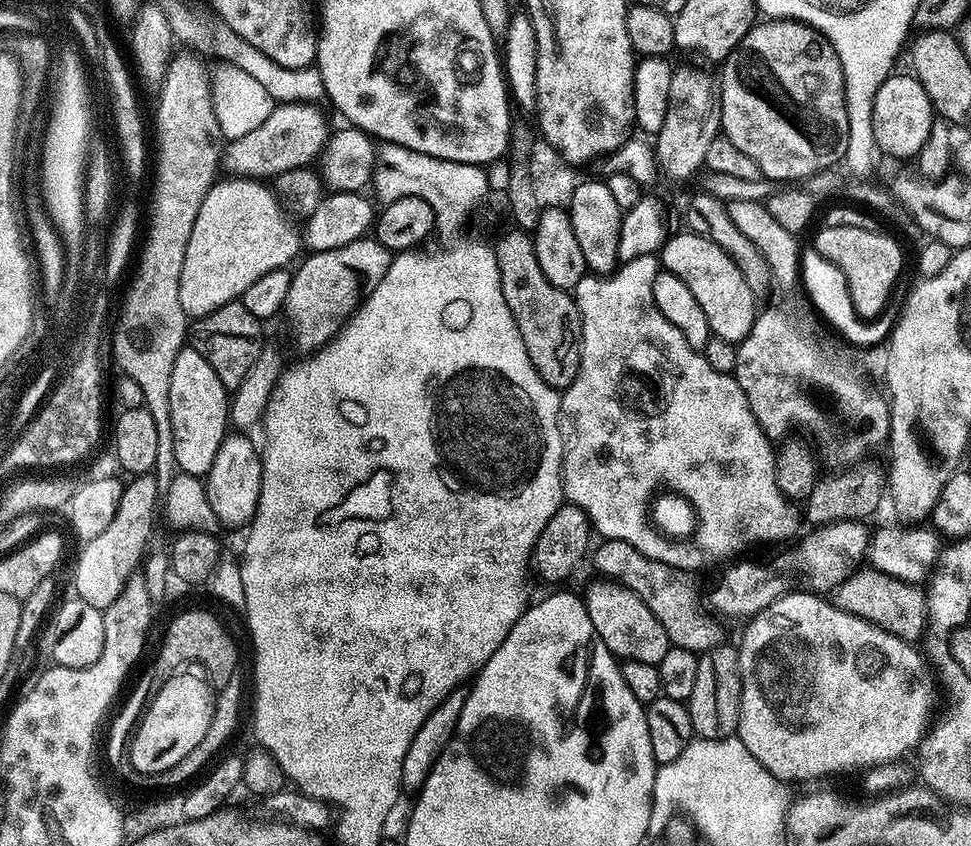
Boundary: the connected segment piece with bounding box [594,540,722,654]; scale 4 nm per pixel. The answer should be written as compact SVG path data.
M604 540L600 545L595 545L596 568L601 577L620 584L623 588L629 588L662 622L662 626L668 635L669 645L673 648L690 650L697 654L708 652L711 648L721 643L720 628L712 624L711 620L704 616L700 609L700 600L696 597L696 584L692 581L693 573L683 568L675 568L666 562L658 562L654 558L646 558L634 546L630 546L621 540Z

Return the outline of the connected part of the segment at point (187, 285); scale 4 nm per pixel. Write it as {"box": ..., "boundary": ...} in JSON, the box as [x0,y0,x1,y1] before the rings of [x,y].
{"box":[178,178,301,318],"boundary":[[[256,178],[227,179],[217,179],[206,194],[198,218],[194,218],[190,242],[186,242],[178,302],[182,302],[182,310],[189,318],[205,316],[239,301],[262,274],[288,268],[291,260],[301,255],[301,229],[287,220],[275,191]]]}

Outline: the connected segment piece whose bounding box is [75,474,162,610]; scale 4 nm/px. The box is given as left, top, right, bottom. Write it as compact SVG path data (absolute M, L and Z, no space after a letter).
M155 475L133 476L122 490L122 502L118 504L118 514L110 521L110 526L98 534L98 538L87 541L76 560L76 592L79 599L101 610L108 608L114 598L118 598L127 580L141 567L146 555L144 547L152 536L152 523L156 520L156 499L162 493Z

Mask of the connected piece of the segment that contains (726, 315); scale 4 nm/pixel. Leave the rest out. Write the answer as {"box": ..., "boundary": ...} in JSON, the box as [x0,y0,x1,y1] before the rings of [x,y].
{"box":[658,230,758,342],"boundary":[[[681,230],[677,236],[669,235],[664,247],[658,253],[663,271],[674,274],[686,282],[690,294],[702,306],[706,314],[706,322],[710,322],[712,335],[721,336],[733,342],[745,340],[750,334],[758,315],[756,308],[757,293],[746,286],[746,278],[742,278],[742,270],[734,266],[734,262],[721,248],[714,246],[708,237],[699,236],[697,232]]]}

